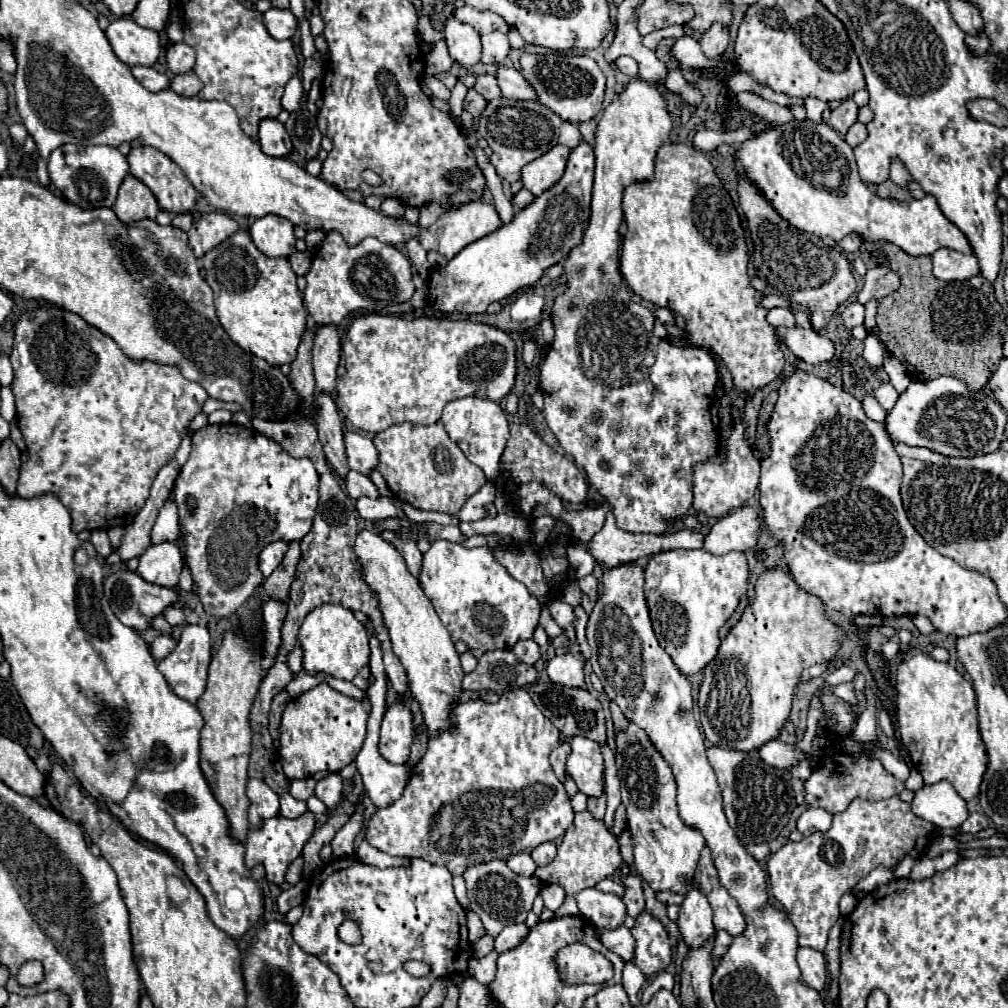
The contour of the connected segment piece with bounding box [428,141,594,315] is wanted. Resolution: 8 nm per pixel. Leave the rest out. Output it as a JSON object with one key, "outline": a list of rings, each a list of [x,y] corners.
{"outline":[[[582,141],[576,149],[572,149],[566,171],[562,179],[538,195],[526,209],[522,209],[508,225],[502,225],[498,231],[492,235],[486,235],[484,239],[478,239],[476,243],[470,243],[464,247],[456,257],[452,257],[444,269],[434,269],[428,279],[428,299],[432,305],[442,311],[442,313],[484,313],[486,307],[494,301],[502,301],[504,297],[516,293],[518,289],[536,285],[536,281],[542,277],[542,273],[564,259],[576,243],[580,243],[584,235],[584,227],[588,225],[588,215],[590,215],[590,201],[592,201],[592,179],[594,179],[594,151],[592,145]]]}

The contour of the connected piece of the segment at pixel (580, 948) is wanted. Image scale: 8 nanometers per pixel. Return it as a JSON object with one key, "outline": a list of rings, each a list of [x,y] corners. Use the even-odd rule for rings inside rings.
{"outline":[[[584,943],[566,945],[554,957],[560,979],[566,985],[588,983],[588,979],[610,979],[612,963]]]}

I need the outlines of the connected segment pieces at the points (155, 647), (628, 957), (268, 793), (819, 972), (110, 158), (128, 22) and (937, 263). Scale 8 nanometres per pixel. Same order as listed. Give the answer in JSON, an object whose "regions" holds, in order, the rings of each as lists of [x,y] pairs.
{"regions":[[[[160,635],[160,637],[156,637],[156,639],[152,641],[150,651],[152,651],[152,655],[154,655],[156,661],[162,661],[168,653],[174,651],[174,647],[176,647],[176,641],[174,641],[170,635]]],[[[624,925],[616,927],[616,929],[596,929],[598,939],[602,941],[602,945],[606,949],[610,949],[612,953],[620,955],[624,961],[632,961],[632,933],[630,929],[626,929]]],[[[250,779],[248,781],[248,821],[252,829],[258,829],[266,819],[276,817],[280,811],[278,795],[262,781],[262,779]]],[[[800,947],[798,949],[798,965],[802,971],[802,979],[816,989],[818,993],[824,991],[828,973],[826,973],[826,959],[820,951],[810,949],[810,947]]],[[[64,145],[58,147],[48,161],[48,173],[54,187],[78,207],[94,209],[94,207],[112,207],[116,201],[118,187],[122,179],[128,175],[128,161],[116,147],[106,145]]],[[[118,17],[106,29],[106,37],[120,61],[130,67],[152,67],[160,55],[158,33],[136,25],[130,17]]],[[[938,249],[932,255],[934,275],[942,281],[964,281],[980,273],[976,255],[964,255],[952,249]]]]}

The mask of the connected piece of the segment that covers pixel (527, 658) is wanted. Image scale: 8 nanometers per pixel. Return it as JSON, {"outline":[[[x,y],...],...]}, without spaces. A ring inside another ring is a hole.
{"outline":[[[522,639],[518,641],[512,651],[518,655],[518,659],[522,663],[528,663],[528,665],[534,665],[538,659],[540,659],[540,647],[534,639]]]}

